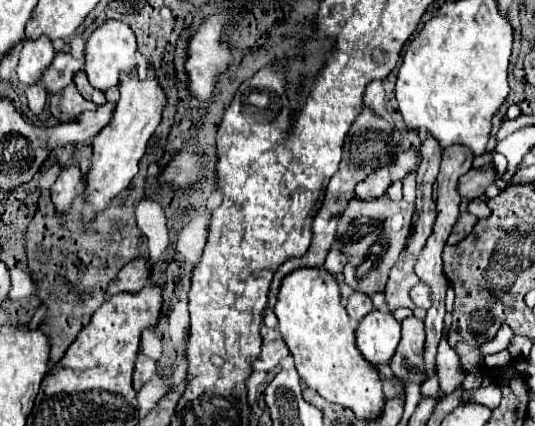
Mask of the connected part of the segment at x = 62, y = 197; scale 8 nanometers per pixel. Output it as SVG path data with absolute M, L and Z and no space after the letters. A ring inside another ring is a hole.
M73 164L73 166L67 166L57 182L51 186L51 200L55 204L55 208L59 210L59 214L63 214L71 202L77 198L79 194L79 186L81 186L81 172L79 172L79 166Z

